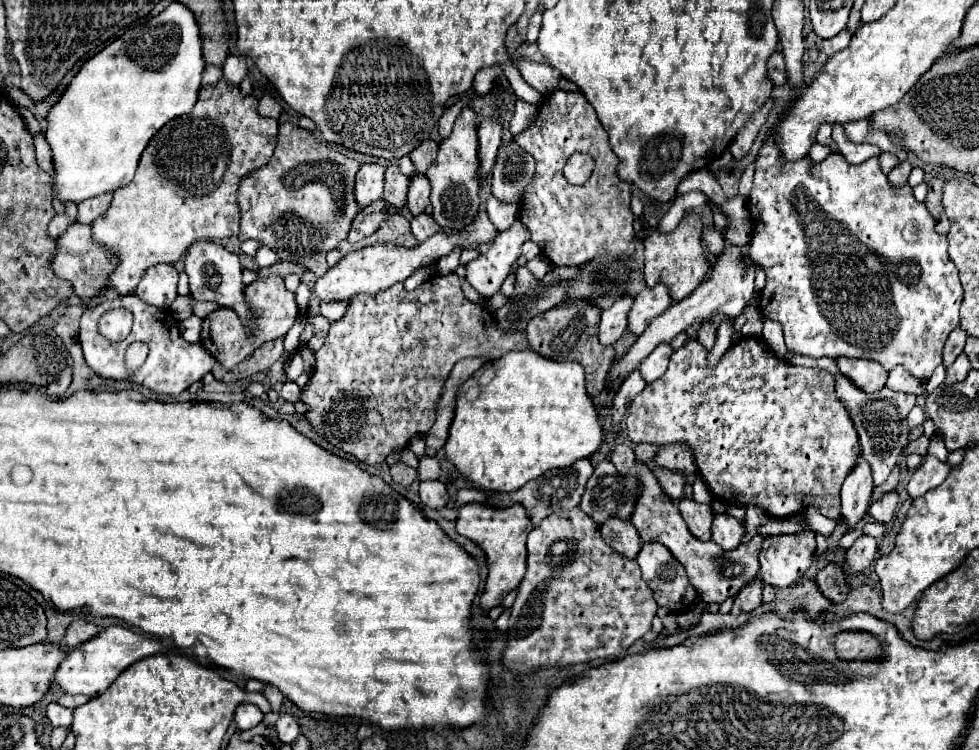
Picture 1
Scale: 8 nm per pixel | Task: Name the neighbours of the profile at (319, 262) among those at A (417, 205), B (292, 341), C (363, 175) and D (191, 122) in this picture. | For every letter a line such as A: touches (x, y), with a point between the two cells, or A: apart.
A: apart
B: apart
C: touches (354, 188)
D: touches (250, 172)

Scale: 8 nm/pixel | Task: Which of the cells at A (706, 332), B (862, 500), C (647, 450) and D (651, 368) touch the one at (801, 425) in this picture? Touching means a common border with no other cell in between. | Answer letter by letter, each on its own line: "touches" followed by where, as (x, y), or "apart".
A: touches (702, 344)
B: touches (842, 484)
C: touches (648, 442)
D: touches (665, 371)

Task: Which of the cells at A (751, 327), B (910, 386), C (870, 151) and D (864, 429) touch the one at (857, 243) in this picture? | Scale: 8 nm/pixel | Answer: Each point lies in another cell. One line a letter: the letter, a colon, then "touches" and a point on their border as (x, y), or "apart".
A: touches (760, 311)
B: touches (908, 371)
C: touches (853, 163)
D: touches (811, 356)

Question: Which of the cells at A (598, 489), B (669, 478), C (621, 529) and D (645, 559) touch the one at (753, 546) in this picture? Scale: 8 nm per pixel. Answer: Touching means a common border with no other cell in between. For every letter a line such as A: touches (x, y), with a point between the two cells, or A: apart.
A: touches (627, 477)
B: touches (660, 486)
C: touches (636, 530)
D: touches (678, 561)

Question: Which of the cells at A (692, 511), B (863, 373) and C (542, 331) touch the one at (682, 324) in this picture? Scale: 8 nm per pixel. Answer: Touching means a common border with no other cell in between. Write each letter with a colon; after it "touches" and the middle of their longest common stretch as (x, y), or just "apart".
A: apart
B: apart
C: touches (608, 372)

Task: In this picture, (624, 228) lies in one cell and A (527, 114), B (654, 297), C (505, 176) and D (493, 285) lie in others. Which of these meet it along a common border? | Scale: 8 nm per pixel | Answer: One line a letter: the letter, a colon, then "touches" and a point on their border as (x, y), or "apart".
A: touches (530, 124)
B: apart
C: touches (535, 167)
D: touches (525, 226)

